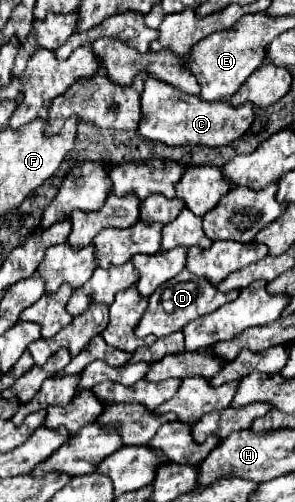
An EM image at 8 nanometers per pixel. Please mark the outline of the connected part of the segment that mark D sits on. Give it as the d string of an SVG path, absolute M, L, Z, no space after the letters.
M186 269L180 271L176 277L172 277L170 281L166 281L164 285L160 285L148 299L148 307L136 327L136 337L144 339L146 335L154 335L154 337L168 337L176 331L182 331L190 321L208 315L212 311L216 311L218 307L234 301L238 297L238 291L230 291L230 293L218 293L216 287L210 287L210 283L202 283L202 279L198 279L196 275L190 275Z

